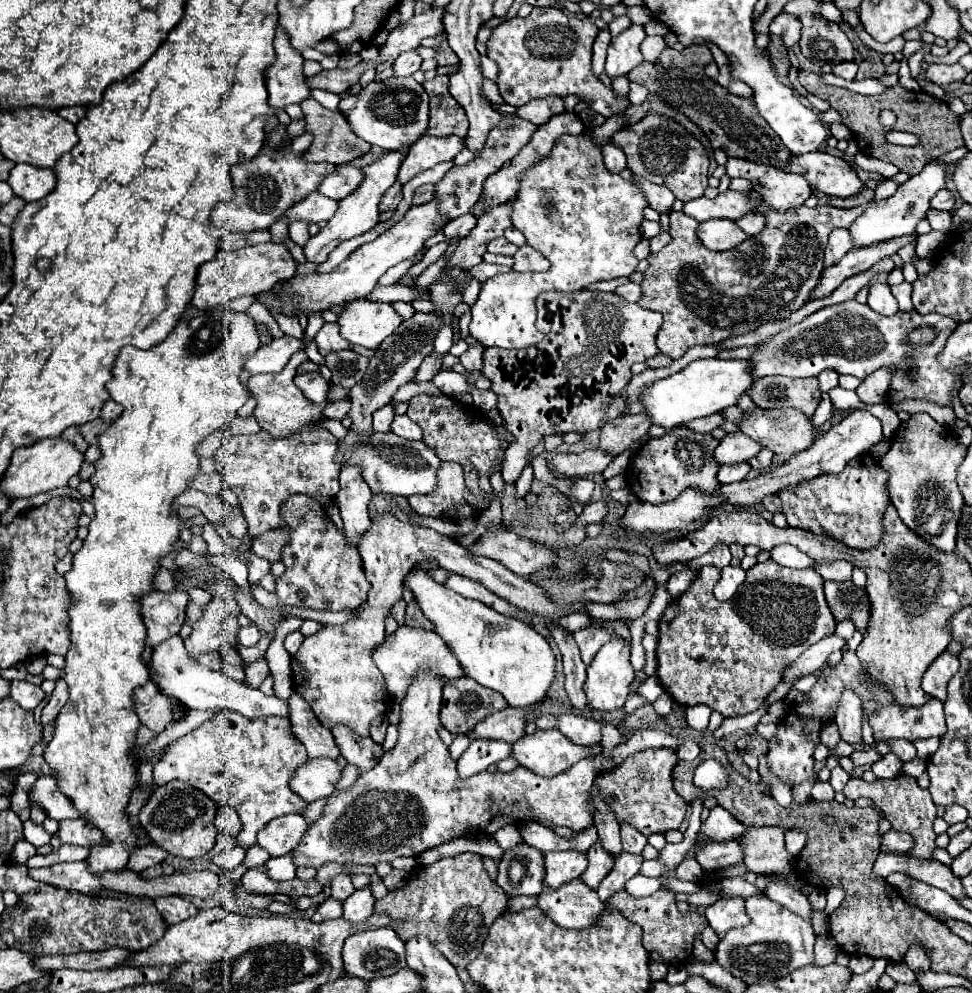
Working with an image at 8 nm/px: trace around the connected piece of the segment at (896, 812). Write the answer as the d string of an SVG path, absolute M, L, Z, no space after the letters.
M900 772L898 776L890 780L876 780L876 782L848 782L844 788L844 796L858 800L858 798L870 798L874 806L882 810L886 820L892 824L892 830L908 832L914 838L914 848L906 852L908 858L920 858L920 860L934 860L932 852L936 850L936 834L932 830L934 818L936 818L936 806L930 798L928 790L918 788L916 778Z

